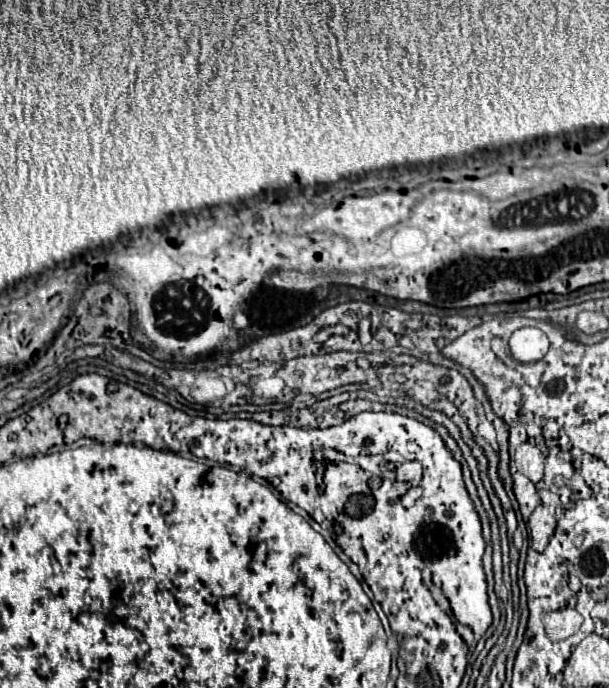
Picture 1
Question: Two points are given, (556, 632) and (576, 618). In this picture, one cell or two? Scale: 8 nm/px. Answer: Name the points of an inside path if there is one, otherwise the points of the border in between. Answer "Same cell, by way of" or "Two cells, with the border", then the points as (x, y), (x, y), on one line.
Same cell, by way of (563, 633)

